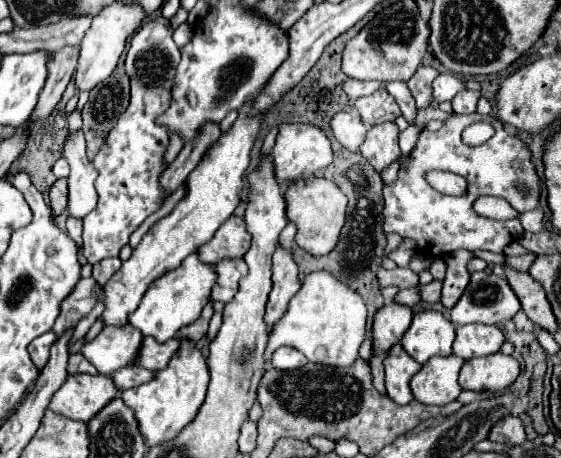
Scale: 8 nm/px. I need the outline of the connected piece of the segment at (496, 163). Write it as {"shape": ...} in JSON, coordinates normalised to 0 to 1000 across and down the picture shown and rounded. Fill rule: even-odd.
{"shape":[[[852,245],[845,249],[834,249],[834,253],[802,253],[791,275],[781,284],[781,288],[766,288],[766,284],[752,284],[749,288],[749,301],[745,301],[745,314],[738,319],[738,328],[731,336],[724,336],[724,349],[717,358],[717,367],[709,371],[709,389],[706,397],[699,402],[684,402],[684,454],[681,454],[681,467],[684,467],[684,489],[681,489],[681,507],[692,515],[695,507],[706,507],[713,511],[717,520],[731,520],[742,528],[742,541],[749,555],[756,559],[774,559],[774,563],[784,563],[784,559],[795,559],[809,546],[820,546],[820,541],[831,541],[838,550],[845,546],[870,546],[870,550],[884,550],[884,555],[895,555],[895,546],[909,533],[909,528],[920,528],[930,511],[934,511],[934,498],[927,489],[927,476],[916,476],[916,480],[902,480],[902,485],[891,485],[891,480],[870,480],[870,476],[859,476],[852,472],[845,459],[841,459],[841,441],[852,432],[852,428],[891,428],[891,432],[902,432],[913,454],[920,454],[927,467],[941,463],[941,459],[952,459],[959,450],[959,428],[963,428],[963,393],[959,393],[959,380],[945,354],[945,328],[916,297],[916,288],[902,284],[902,275],[895,271],[895,262],[884,262],[877,253],[856,253]],[[845,266],[870,266],[873,275],[881,275],[881,297],[873,306],[866,306],[863,314],[856,319],[831,319],[824,310],[824,284]],[[763,371],[795,371],[795,376],[809,376],[809,380],[820,380],[820,384],[831,384],[834,393],[834,419],[827,428],[791,428],[784,419],[777,419],[770,406],[763,406],[763,397],[756,393],[756,380]],[[927,406],[934,410],[945,410],[945,424],[930,424],[927,419]]]}

